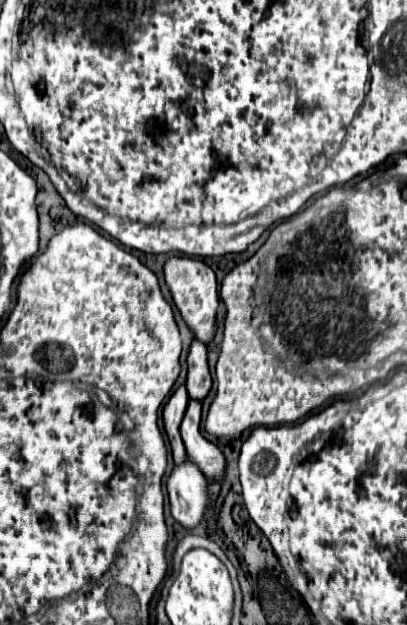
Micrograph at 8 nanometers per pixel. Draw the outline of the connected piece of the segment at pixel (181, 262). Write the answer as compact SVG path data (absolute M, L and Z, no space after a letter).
M170 256L164 264L164 280L172 292L174 304L180 310L184 322L202 342L210 342L216 330L216 310L218 310L218 284L216 274L202 260L190 256Z

